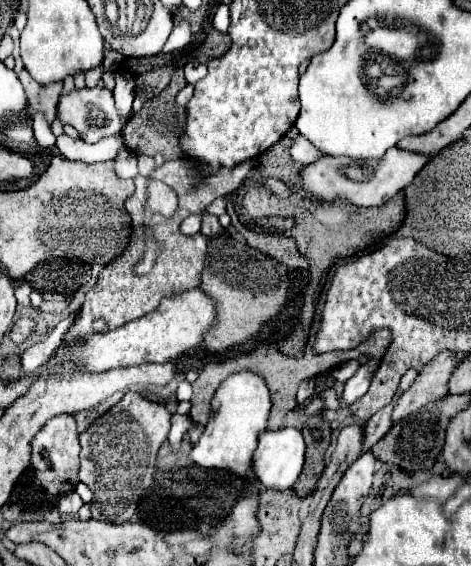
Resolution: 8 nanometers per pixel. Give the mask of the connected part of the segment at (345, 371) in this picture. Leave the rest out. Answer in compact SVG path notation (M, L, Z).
M350 360L350 362L346 362L346 364L342 364L342 366L338 366L338 368L334 368L334 370L330 370L330 376L336 380L336 382L346 382L356 370L358 370L358 360Z

